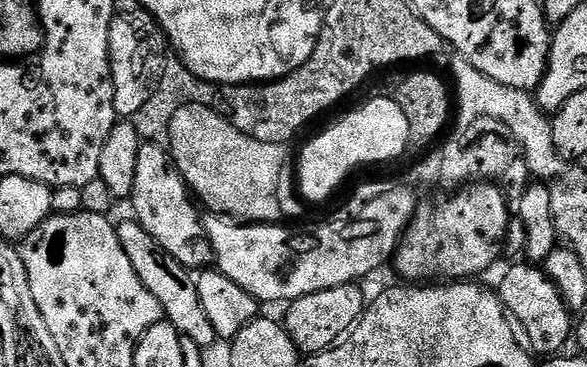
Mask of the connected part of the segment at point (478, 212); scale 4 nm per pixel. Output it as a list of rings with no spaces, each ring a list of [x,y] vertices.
[[[472,183],[470,185],[464,185],[455,193],[443,206],[439,205],[423,205],[420,204],[416,208],[413,219],[407,224],[407,229],[404,231],[403,236],[399,239],[399,246],[395,249],[395,255],[393,258],[393,266],[404,277],[404,282],[407,283],[431,283],[436,279],[479,279],[486,269],[491,269],[495,264],[498,263],[499,257],[504,256],[504,245],[506,243],[506,233],[509,223],[513,219],[513,213],[511,213],[507,208],[509,208],[509,202],[507,196],[503,194],[502,189],[499,188],[498,184],[495,183]]]

